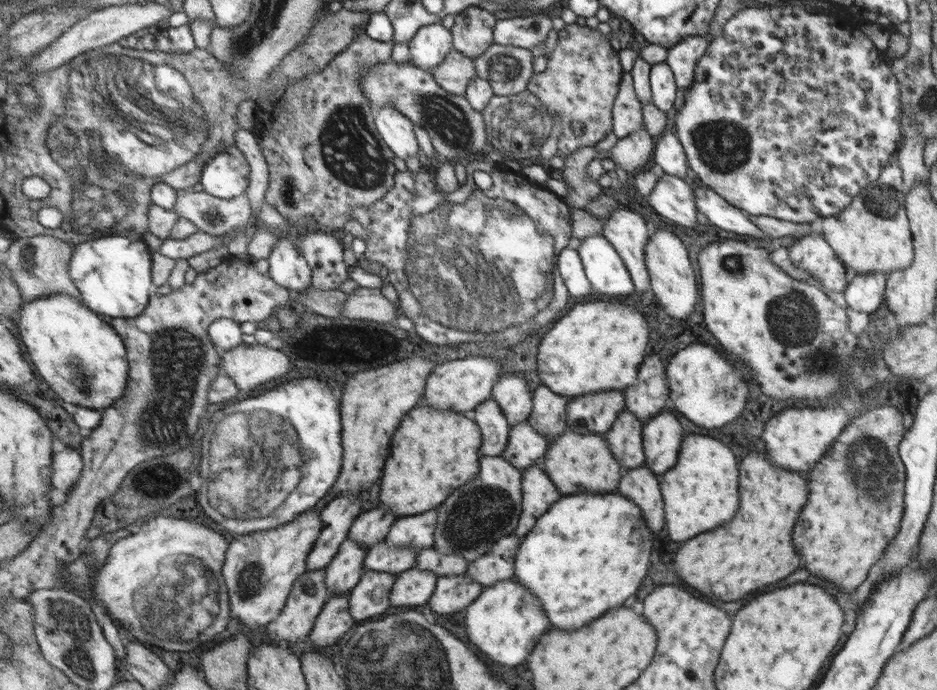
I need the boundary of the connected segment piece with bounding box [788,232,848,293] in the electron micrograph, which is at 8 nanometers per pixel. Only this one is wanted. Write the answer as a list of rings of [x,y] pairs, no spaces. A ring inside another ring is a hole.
[[[810,232],[795,239],[788,251],[789,259],[821,282],[824,290],[840,293],[847,289],[844,262],[823,235]]]

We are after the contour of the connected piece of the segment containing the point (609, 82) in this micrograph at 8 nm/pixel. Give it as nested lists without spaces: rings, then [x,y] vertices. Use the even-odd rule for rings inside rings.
[[[577,23],[566,25],[559,31],[555,46],[552,53],[546,56],[548,67],[544,72],[533,74],[527,89],[545,106],[545,109],[536,108],[542,116],[539,139],[551,134],[554,116],[559,118],[562,134],[558,140],[557,156],[564,159],[580,148],[595,148],[600,140],[606,138],[606,134],[612,132],[612,104],[617,97],[624,70],[606,36],[587,26]],[[574,121],[584,124],[585,131],[580,137],[576,137],[570,127]]]

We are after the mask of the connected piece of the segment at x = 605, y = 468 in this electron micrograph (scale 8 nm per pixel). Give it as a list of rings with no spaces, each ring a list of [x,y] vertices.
[[[565,428],[564,432],[549,443],[542,461],[545,464],[546,474],[549,474],[561,497],[576,495],[578,492],[580,494],[617,493],[618,482],[621,482],[622,468],[604,434],[582,434]]]

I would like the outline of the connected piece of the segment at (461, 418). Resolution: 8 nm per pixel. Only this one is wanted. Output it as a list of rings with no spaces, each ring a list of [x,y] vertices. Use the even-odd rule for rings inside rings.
[[[416,406],[416,410],[412,410],[412,414],[408,414],[408,418],[402,420],[404,426],[400,426],[400,434],[396,434],[396,446],[392,446],[392,458],[388,458],[388,470],[384,470],[384,478],[380,482],[380,502],[381,505],[390,507],[392,514],[397,518],[404,516],[416,516],[416,514],[422,514],[422,512],[428,512],[427,510],[436,509],[438,506],[448,499],[450,494],[460,488],[460,486],[466,485],[466,480],[472,480],[472,478],[478,476],[478,452],[480,452],[480,442],[482,442],[482,433],[480,427],[472,420],[470,414],[466,414],[460,411],[452,409],[438,410],[433,406]]]

